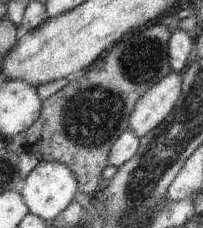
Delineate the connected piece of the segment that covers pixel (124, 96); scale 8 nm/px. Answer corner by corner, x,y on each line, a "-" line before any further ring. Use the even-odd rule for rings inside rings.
156,20
153,24
155,26
149,24
145,28
135,29
135,32
131,31
131,34
123,35
110,50
94,60
87,69
70,75
66,87
42,101
39,118
22,132
27,142
25,146
27,153
34,154
43,163
57,161
70,167
78,182
78,192
91,197
96,193
101,173
108,166
109,151
119,136
128,129
129,117
136,102
172,71
167,52
167,43
172,34
165,21

